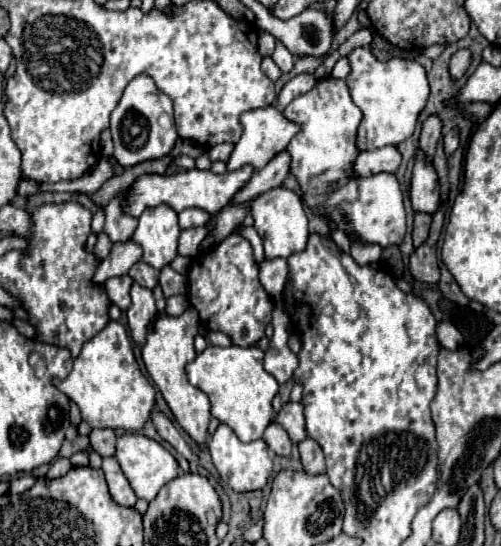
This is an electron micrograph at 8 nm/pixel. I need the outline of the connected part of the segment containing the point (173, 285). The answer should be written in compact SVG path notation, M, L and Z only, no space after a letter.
M166 266L159 272L159 285L166 297L186 293L188 291L188 279L176 271L172 271L170 266Z

